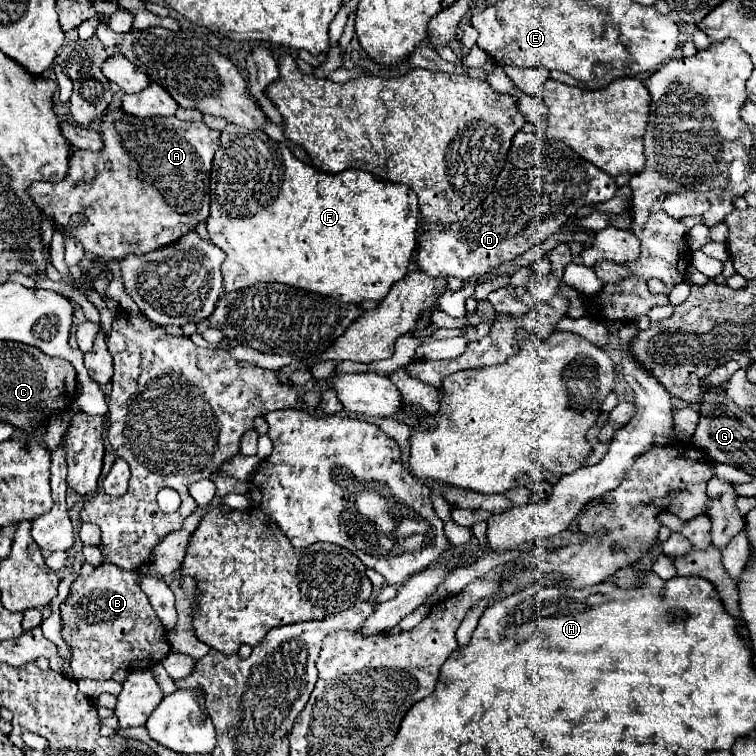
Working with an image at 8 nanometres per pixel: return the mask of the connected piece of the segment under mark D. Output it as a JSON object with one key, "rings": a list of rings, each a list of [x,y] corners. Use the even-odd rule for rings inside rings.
{"rings":[[[518,132],[512,140],[512,148],[506,158],[506,166],[502,168],[494,190],[482,200],[482,204],[470,212],[462,222],[454,222],[450,226],[442,224],[426,224],[422,236],[418,238],[418,254],[414,258],[414,268],[432,276],[432,278],[476,278],[486,274],[488,270],[496,268],[506,260],[514,260],[514,256],[522,256],[532,246],[544,242],[552,236],[570,216],[576,214],[582,206],[598,204],[610,200],[618,190],[616,180],[602,172],[600,168],[592,166],[584,158],[580,158],[572,148],[564,142],[548,140],[544,134],[538,132]]]}

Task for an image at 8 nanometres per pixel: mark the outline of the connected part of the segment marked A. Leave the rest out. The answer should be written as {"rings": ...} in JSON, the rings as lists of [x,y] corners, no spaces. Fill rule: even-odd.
{"rings":[[[114,108],[102,120],[102,138],[102,152],[78,150],[72,154],[66,180],[30,186],[30,196],[38,208],[52,216],[60,228],[76,236],[88,252],[102,260],[122,260],[128,254],[144,256],[178,242],[182,236],[196,230],[200,222],[208,220],[210,170],[212,156],[220,146],[220,132],[210,130],[204,122],[180,122],[176,116],[142,120]]]}

